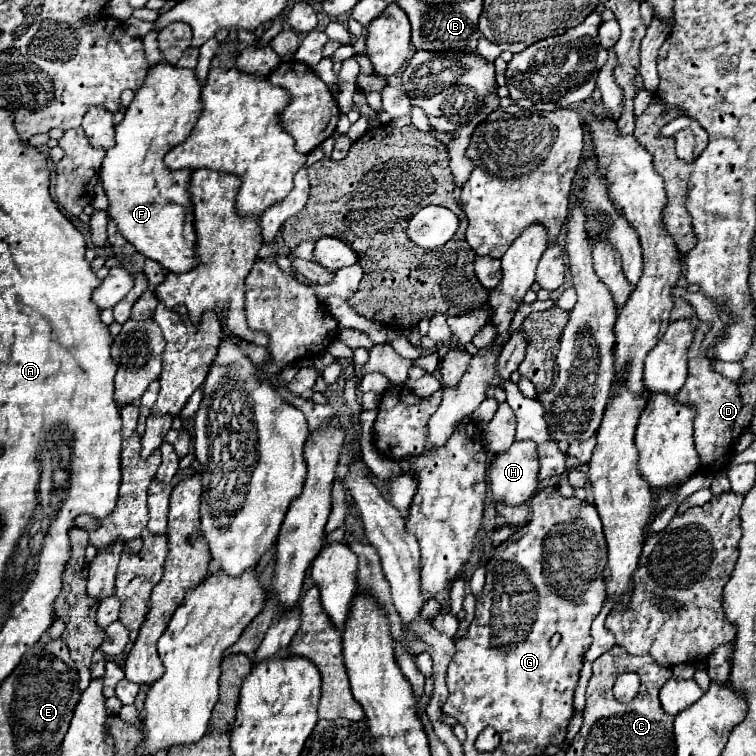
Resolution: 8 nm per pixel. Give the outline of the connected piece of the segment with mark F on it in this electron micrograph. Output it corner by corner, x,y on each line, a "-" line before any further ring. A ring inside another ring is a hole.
166,60
154,64
148,70
148,76
140,90
136,90
134,100
126,108
126,114
120,124
116,124
116,146
106,150
106,156
102,160
100,180
104,186
104,192
110,200
108,216
116,220
120,232
124,238
146,258
156,260
166,272
184,274
192,268
196,268
196,230
192,220
192,198
188,192
188,184
192,180
192,172
168,172
168,166
164,164
164,156
174,148
176,144
184,142
196,120
202,112
202,84
196,78
196,70
192,68
176,68
168,64

